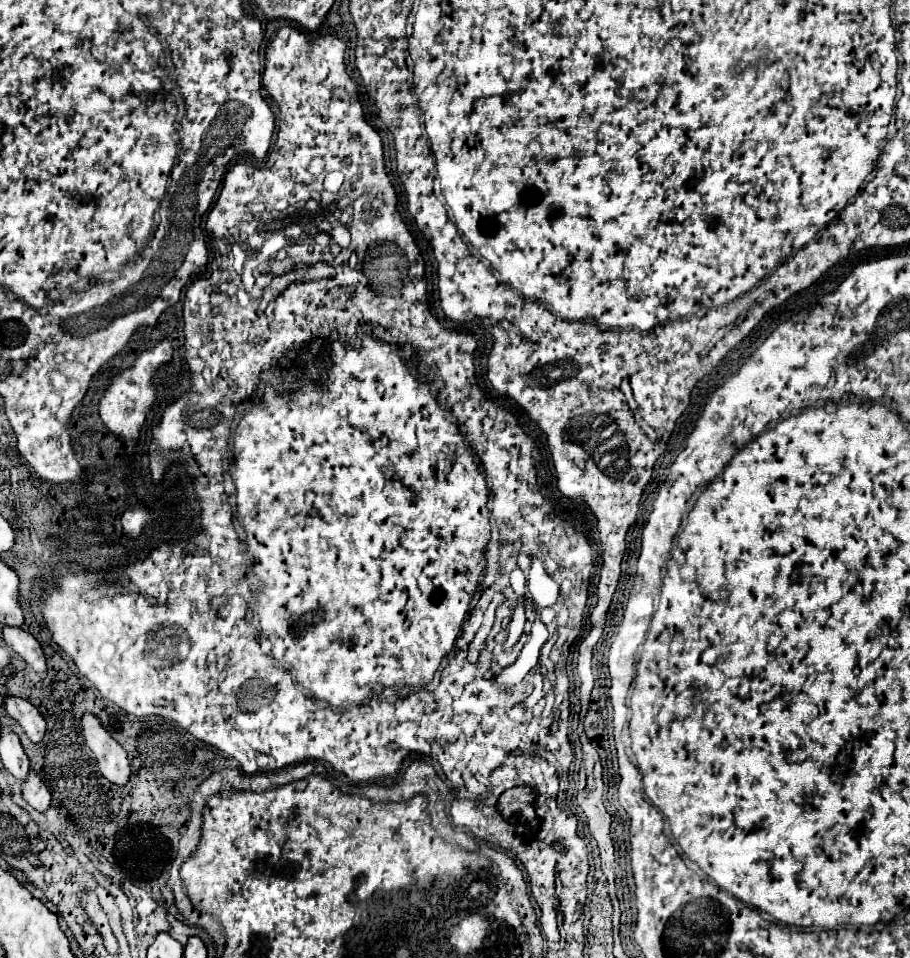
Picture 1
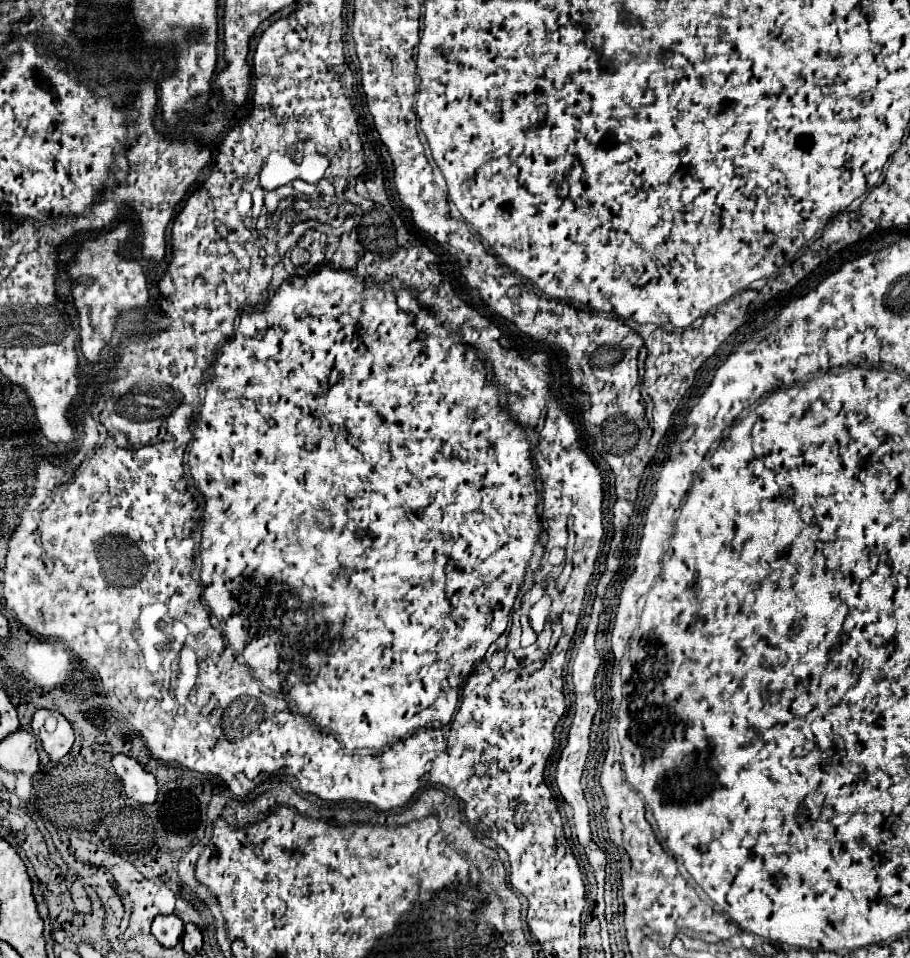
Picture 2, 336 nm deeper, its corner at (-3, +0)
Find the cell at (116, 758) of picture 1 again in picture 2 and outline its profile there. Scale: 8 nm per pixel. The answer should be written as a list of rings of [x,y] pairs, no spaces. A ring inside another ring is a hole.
[[[115,755],[113,767],[123,781],[127,797],[131,797],[143,805],[151,805],[157,801],[159,789],[157,789],[155,777],[151,773],[147,773],[135,759],[131,759],[127,755]]]

